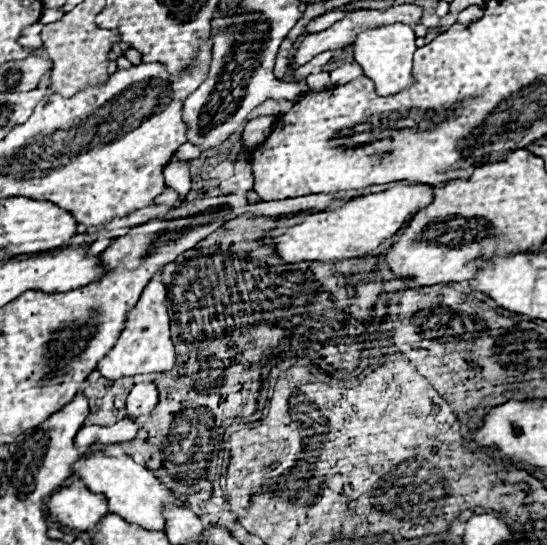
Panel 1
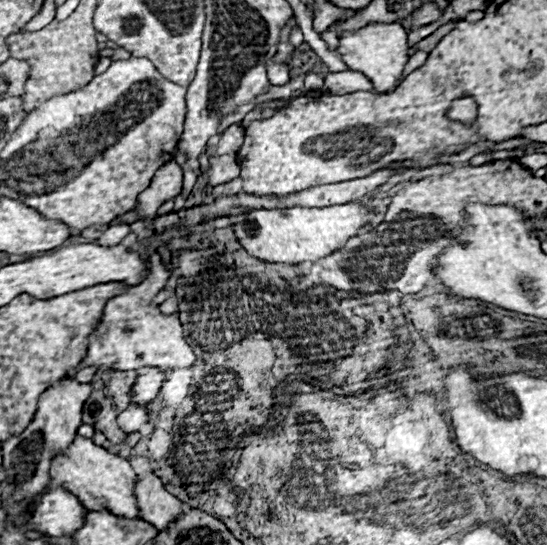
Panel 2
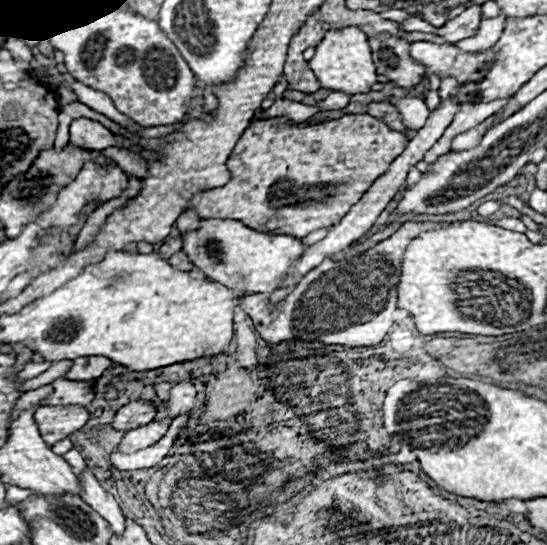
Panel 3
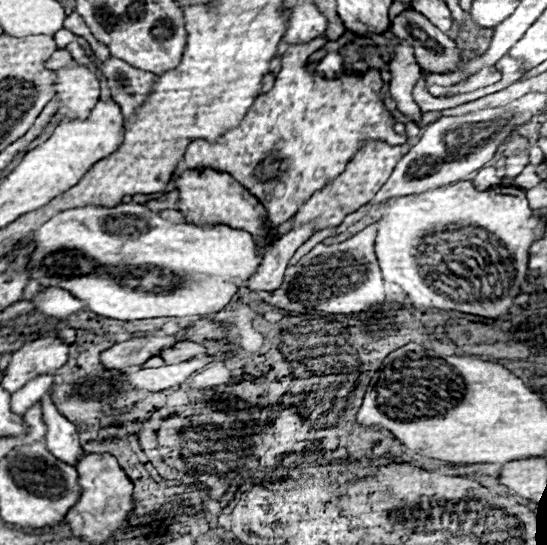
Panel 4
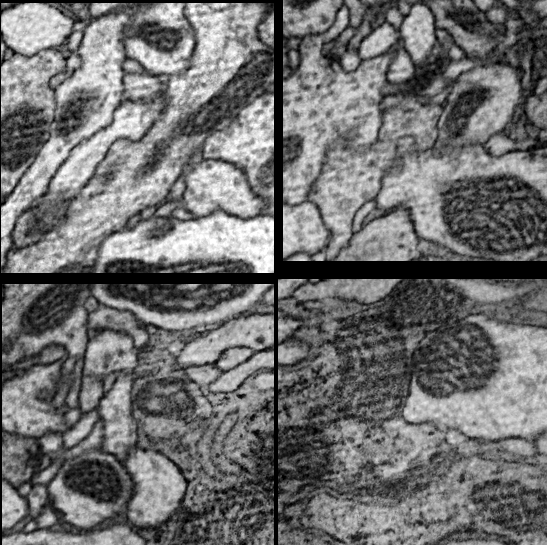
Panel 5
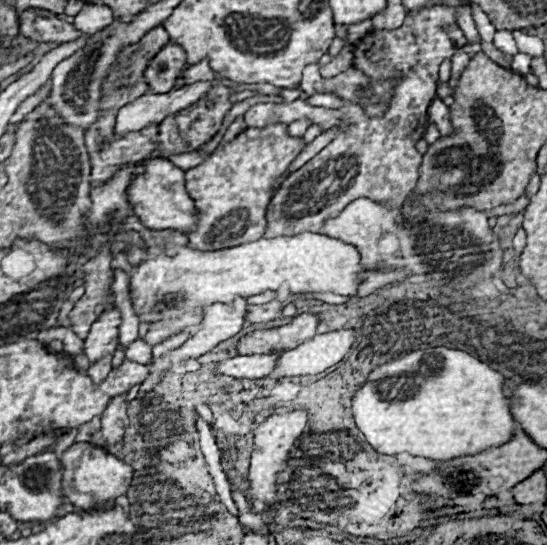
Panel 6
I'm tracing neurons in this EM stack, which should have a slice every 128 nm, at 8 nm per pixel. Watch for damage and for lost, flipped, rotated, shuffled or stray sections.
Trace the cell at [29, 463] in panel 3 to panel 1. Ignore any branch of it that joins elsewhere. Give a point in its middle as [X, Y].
[132, 493]

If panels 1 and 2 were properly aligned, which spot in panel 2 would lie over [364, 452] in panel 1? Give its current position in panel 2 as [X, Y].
[360, 458]

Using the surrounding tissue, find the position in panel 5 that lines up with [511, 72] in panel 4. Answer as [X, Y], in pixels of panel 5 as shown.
[530, 17]

